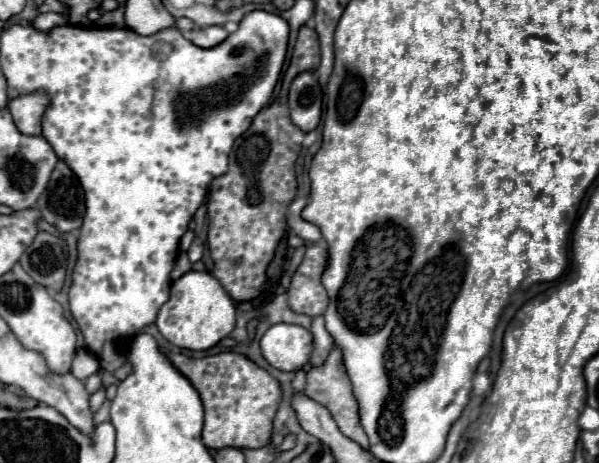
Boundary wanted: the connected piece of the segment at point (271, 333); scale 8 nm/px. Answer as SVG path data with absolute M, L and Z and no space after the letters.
M277 323L261 337L263 357L281 371L299 371L311 357L311 331L301 325Z

